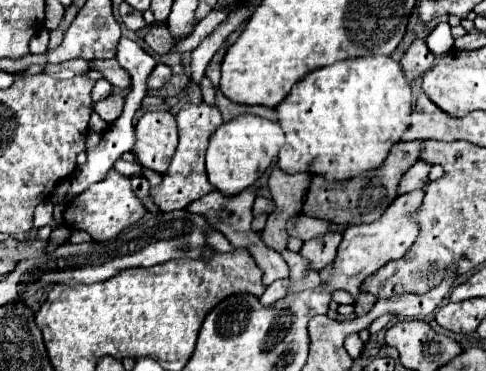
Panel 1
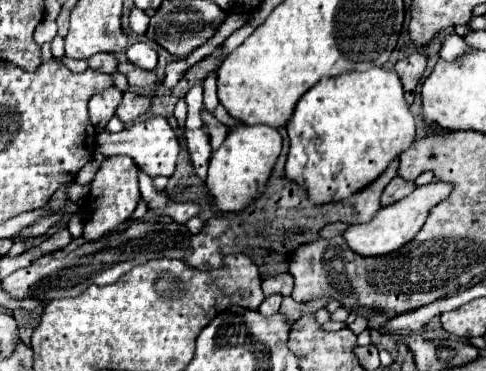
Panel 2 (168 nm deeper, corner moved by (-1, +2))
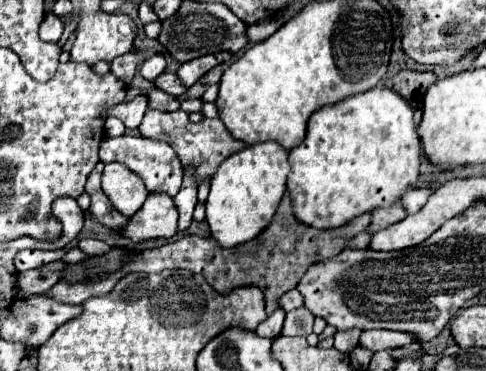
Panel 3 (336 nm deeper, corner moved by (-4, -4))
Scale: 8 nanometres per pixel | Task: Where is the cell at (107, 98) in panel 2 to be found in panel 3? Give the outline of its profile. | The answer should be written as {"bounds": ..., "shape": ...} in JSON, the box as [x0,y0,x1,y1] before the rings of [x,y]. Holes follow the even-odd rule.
{"bounds":[108,96,148,128],"shape":[[[138,96],[136,100],[132,100],[128,104],[122,102],[122,104],[114,106],[112,110],[108,110],[108,114],[120,118],[126,128],[138,128],[140,122],[142,122],[142,116],[146,112],[146,106],[148,106],[146,96]]]}

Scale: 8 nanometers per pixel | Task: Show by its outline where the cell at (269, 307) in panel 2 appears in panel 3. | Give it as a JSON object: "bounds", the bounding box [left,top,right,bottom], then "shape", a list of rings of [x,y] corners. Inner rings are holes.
{"bounds":[256,310,284,340],"shape":[[[276,310],[272,316],[268,316],[268,318],[256,328],[256,334],[262,336],[262,338],[274,340],[274,338],[280,336],[282,322],[284,322],[284,310]]]}

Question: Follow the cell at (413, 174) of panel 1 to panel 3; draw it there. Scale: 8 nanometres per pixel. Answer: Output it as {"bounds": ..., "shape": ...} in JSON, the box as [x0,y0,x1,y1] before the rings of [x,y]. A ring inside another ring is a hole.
{"bounds":[368,202,406,232],"shape":[[[396,202],[396,204],[390,206],[390,208],[374,210],[374,212],[372,212],[372,222],[370,222],[370,226],[368,226],[368,232],[378,232],[378,230],[382,230],[382,228],[388,228],[390,224],[400,222],[402,218],[406,218],[406,210],[402,208],[400,202]]]}

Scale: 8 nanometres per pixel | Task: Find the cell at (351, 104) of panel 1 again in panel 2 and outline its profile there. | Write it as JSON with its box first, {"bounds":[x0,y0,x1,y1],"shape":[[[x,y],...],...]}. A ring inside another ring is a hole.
{"bounds":[285,66,415,204],"shape":[[[371,66],[365,72],[343,72],[333,78],[321,78],[313,88],[309,88],[297,102],[289,122],[287,132],[291,140],[285,176],[307,188],[309,198],[315,204],[337,202],[349,194],[371,184],[393,158],[397,158],[415,140],[415,118],[403,96],[403,86],[395,70],[383,66]]]}

